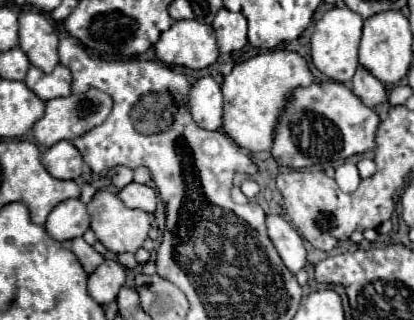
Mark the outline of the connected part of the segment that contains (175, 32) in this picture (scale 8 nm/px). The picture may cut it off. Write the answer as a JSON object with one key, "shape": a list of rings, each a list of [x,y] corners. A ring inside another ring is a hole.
{"shape":[[[194,19],[176,21],[168,31],[162,33],[154,49],[156,57],[166,65],[180,65],[188,69],[204,69],[220,55],[212,27],[196,23]]]}

